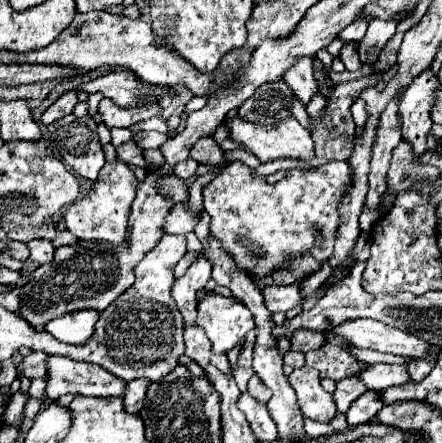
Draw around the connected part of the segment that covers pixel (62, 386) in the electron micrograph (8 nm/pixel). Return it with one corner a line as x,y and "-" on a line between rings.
49,357
49,381
47,395
57,401
61,395
91,395
91,397
123,397
125,383
109,371
101,371
101,367
93,367
91,363
77,363
65,357

